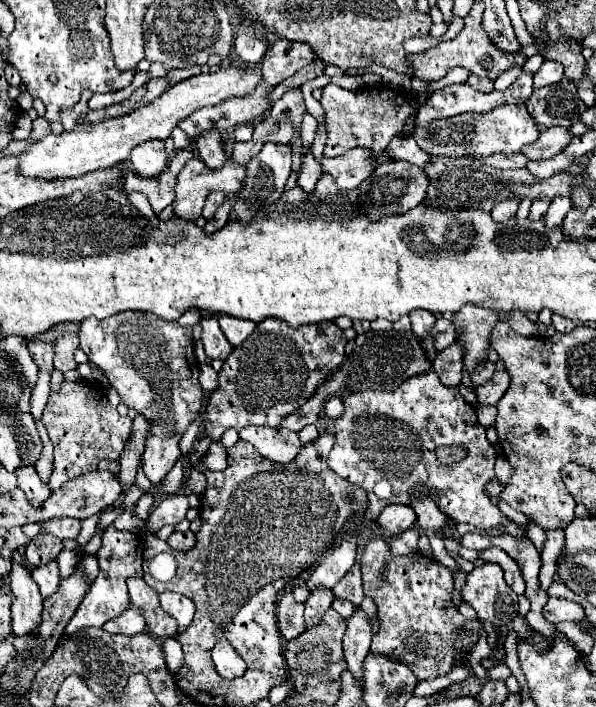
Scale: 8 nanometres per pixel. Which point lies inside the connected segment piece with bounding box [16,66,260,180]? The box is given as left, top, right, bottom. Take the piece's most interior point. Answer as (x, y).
(88, 147)

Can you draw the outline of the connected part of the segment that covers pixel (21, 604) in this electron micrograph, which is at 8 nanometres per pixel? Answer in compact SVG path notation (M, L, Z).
M12 558L12 570L8 574L12 600L12 632L30 634L40 624L42 598L36 582L30 576L30 568Z

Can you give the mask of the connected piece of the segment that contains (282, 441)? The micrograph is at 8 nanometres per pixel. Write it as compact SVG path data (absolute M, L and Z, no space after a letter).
M246 426L238 432L242 440L256 446L256 450L274 462L290 462L302 448L298 434L270 426Z

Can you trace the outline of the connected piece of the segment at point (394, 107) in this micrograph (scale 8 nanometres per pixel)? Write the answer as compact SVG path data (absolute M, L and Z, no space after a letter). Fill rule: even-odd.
M328 84L320 104L326 112L328 142L324 154L328 158L336 158L358 146L372 148L375 153L384 151L392 138L404 131L406 118L414 112L412 96L388 86L362 86L360 90L350 92L336 84Z

